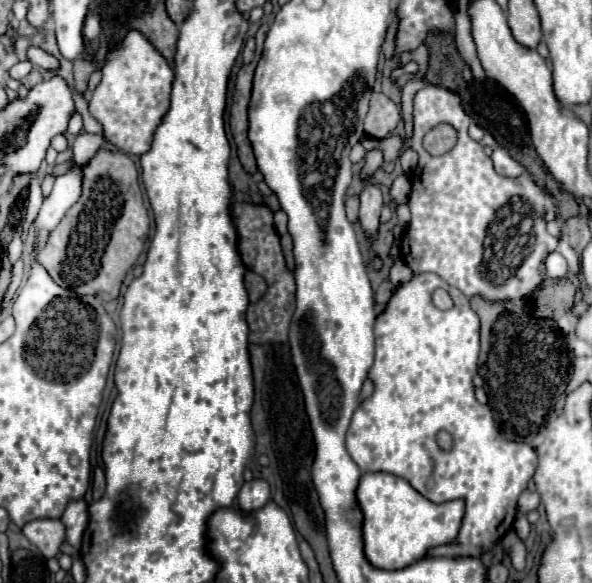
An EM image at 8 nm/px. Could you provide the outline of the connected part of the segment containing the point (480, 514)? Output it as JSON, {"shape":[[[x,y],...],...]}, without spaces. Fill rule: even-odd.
{"shape":[[[416,274],[406,284],[400,284],[392,294],[386,310],[374,322],[375,357],[368,372],[374,384],[374,392],[354,412],[352,424],[346,434],[346,450],[364,472],[390,472],[404,478],[434,504],[464,500],[466,512],[458,538],[454,542],[434,546],[428,550],[434,558],[482,558],[502,536],[512,528],[516,518],[518,496],[526,490],[536,466],[538,452],[522,442],[512,442],[500,436],[494,426],[490,408],[480,408],[474,396],[472,378],[476,374],[476,362],[480,352],[480,321],[470,308],[468,298],[436,274]],[[436,288],[448,290],[454,300],[452,310],[440,310],[432,304],[432,292]],[[446,430],[452,434],[452,450],[442,450],[436,442],[436,434]]]}

